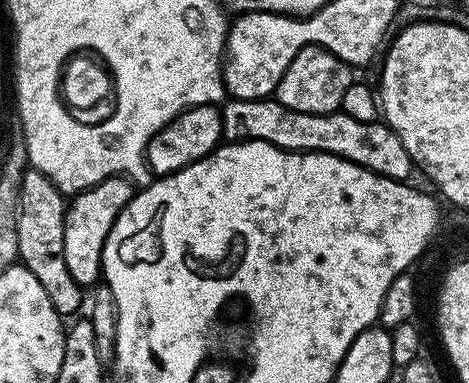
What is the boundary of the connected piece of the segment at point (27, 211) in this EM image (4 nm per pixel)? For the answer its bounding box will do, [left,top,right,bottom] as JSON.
[16,169,86,317]

